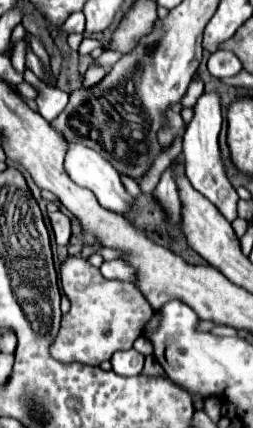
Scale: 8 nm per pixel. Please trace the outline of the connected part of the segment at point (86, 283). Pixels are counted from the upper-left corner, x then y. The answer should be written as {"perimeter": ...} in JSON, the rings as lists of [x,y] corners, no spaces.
{"perimeter":[[[66,257],[60,265],[62,291],[70,299],[70,311],[62,315],[60,331],[52,341],[52,357],[62,363],[100,365],[114,351],[130,349],[140,337],[144,325],[154,315],[146,297],[132,283],[104,279],[100,269],[84,257]]]}

